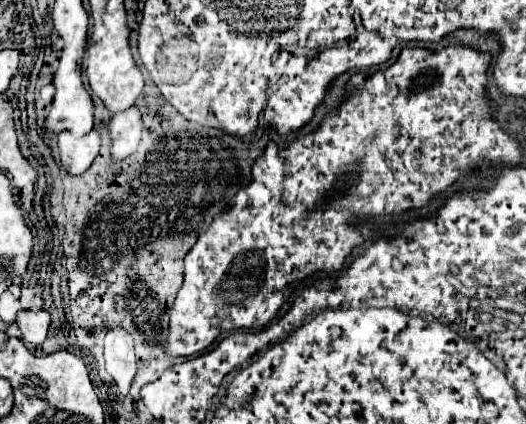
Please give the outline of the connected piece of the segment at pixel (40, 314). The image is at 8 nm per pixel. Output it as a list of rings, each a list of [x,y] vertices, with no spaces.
[[[23,310],[17,314],[17,326],[21,328],[21,340],[25,344],[41,344],[47,338],[51,314],[47,310]]]

